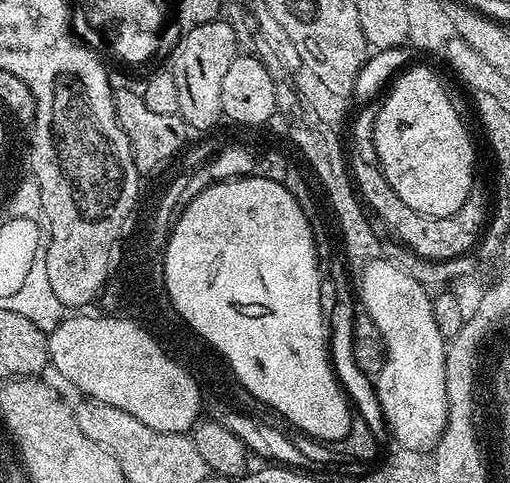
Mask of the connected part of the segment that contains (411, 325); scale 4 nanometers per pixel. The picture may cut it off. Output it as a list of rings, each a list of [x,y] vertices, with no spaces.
[[[399,302],[359,304],[385,343],[385,361],[381,364],[381,373],[375,376],[375,387],[385,415],[385,425],[389,427],[389,436],[408,449],[427,451],[439,442],[447,422],[447,337],[439,334],[431,306]]]

